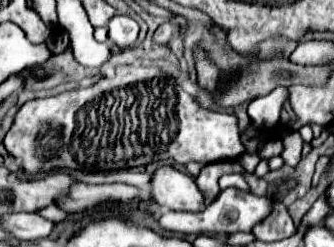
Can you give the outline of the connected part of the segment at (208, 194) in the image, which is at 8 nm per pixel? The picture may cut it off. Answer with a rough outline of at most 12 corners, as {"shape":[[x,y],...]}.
{"shape":[[239,162],[207,164],[195,178],[211,204],[219,196],[223,174],[245,174]]}

